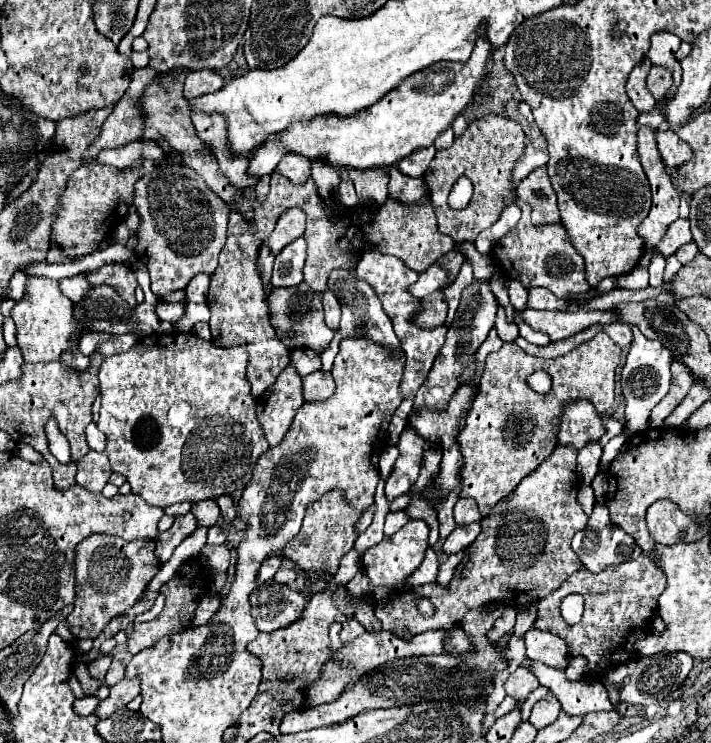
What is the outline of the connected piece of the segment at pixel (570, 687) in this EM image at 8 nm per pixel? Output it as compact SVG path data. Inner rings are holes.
M528 659L528 669L536 675L536 679L550 687L550 691L558 697L562 703L564 713L568 715L580 715L584 717L586 713L592 711L614 711L616 707L610 705L610 697L602 683L580 679L580 681L566 681L564 671L546 667L544 663Z

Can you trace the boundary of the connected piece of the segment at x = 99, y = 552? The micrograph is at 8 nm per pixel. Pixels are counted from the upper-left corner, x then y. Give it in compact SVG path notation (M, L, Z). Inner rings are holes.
M94 533L76 545L76 601L74 611L66 617L70 633L76 639L96 639L114 617L122 615L134 605L146 583L160 569L160 561L156 559L154 549L156 543L152 539L124 541L120 537L102 533Z

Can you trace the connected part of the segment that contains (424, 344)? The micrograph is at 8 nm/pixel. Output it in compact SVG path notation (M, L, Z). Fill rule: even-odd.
M396 269L396 271L368 271L364 273L364 281L372 285L372 289L376 291L378 299L382 301L382 307L386 311L386 315L392 319L394 323L394 331L402 343L404 355L406 355L406 363L404 363L404 375L402 375L402 383L400 383L400 395L402 399L408 397L416 397L418 389L424 385L426 375L444 343L446 337L446 325L434 327L434 329L424 329L418 327L414 317L420 313L422 303L420 299L412 297L412 293L408 291L408 287L418 279L418 273L414 273L412 269Z

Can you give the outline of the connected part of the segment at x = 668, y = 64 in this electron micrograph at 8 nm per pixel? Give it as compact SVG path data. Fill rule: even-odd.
M656 33L652 37L652 47L648 51L652 65L662 65L672 71L673 85L665 97L667 99L672 99L676 93L682 76L680 61L686 57L686 53L690 53L690 49L692 49L692 45L686 41L682 41L682 45L680 45L680 39L674 33Z

